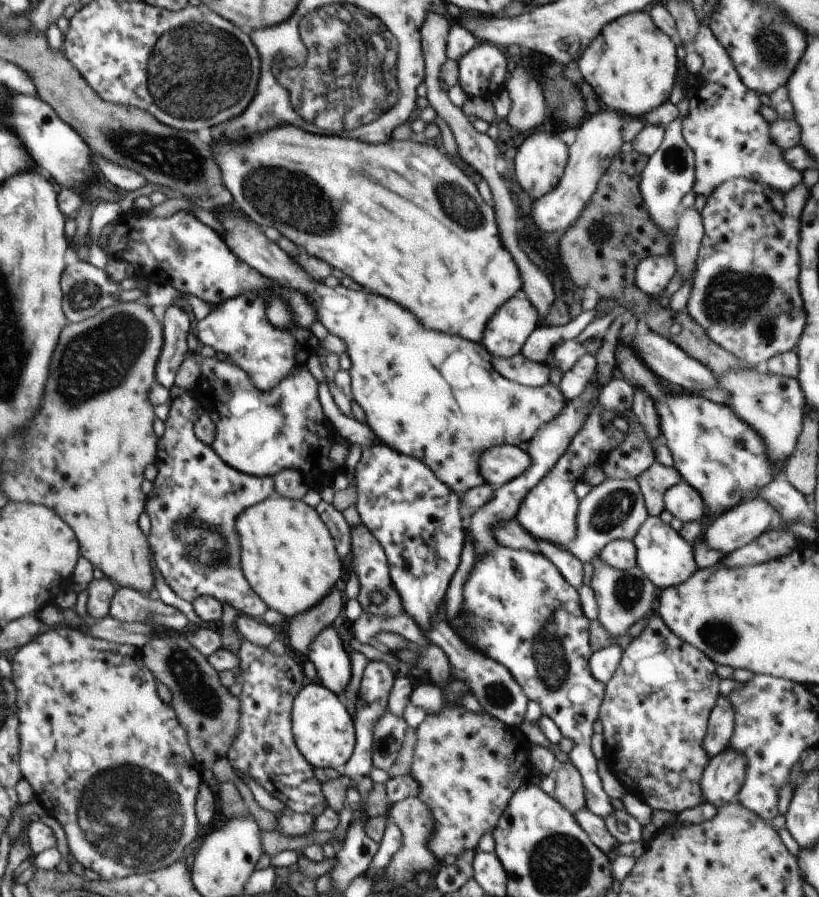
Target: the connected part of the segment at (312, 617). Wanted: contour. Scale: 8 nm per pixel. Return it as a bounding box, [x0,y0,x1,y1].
[288,586,343,656]

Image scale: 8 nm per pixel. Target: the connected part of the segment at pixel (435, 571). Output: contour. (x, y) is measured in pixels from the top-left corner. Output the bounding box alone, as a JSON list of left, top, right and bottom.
[355,444,529,728]

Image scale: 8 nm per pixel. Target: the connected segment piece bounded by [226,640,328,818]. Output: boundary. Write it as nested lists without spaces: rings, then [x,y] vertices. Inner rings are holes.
[[[243,640],[238,656],[240,659],[238,669],[242,680],[244,680],[242,693],[239,696],[241,700],[241,717],[239,720],[239,733],[226,757],[235,772],[242,772],[242,774],[257,780],[262,788],[270,792],[274,798],[278,798],[286,807],[291,808],[294,812],[310,813],[316,818],[328,808],[327,800],[321,782],[314,776],[313,766],[306,760],[305,756],[302,756],[296,746],[291,721],[291,710],[295,696],[307,681],[303,667],[296,662],[294,656],[275,655],[267,648],[262,648],[259,644],[246,640]]]

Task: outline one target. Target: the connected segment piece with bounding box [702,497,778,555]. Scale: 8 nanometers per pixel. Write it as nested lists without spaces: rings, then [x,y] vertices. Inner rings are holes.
[[[748,499],[722,513],[702,538],[709,547],[728,555],[766,532],[776,514],[767,500]]]

